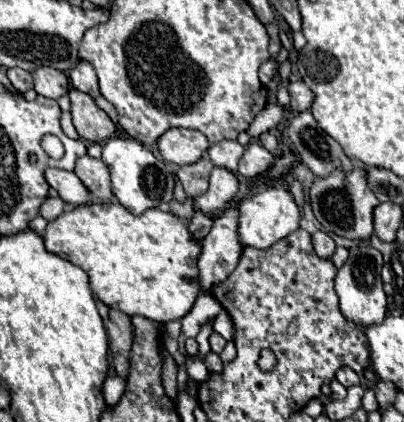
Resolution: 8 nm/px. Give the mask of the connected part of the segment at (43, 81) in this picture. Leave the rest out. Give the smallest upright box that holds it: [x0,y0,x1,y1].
[32,67,70,99]

